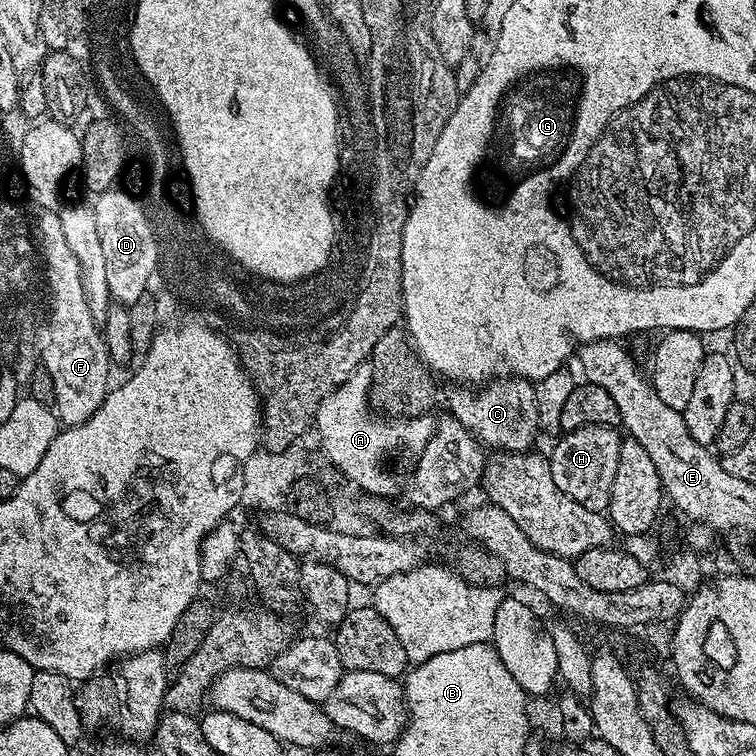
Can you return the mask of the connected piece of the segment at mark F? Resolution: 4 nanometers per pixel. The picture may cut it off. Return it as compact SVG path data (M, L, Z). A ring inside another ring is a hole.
M44 214L38 226L38 244L44 247L42 262L51 269L51 286L55 291L54 320L47 332L46 350L50 375L54 375L54 411L61 425L71 426L86 422L102 406L110 391L109 355L98 322L90 314L82 286L82 270L78 258L66 246L59 215Z

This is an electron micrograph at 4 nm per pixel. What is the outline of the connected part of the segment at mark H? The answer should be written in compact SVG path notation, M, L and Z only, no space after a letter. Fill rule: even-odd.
M582 426L573 432L565 432L561 440L550 451L550 474L554 474L554 482L562 494L569 496L574 502L586 506L586 510L607 513L610 506L610 490L614 490L614 478L618 474L618 450L621 433L616 428L606 426Z

